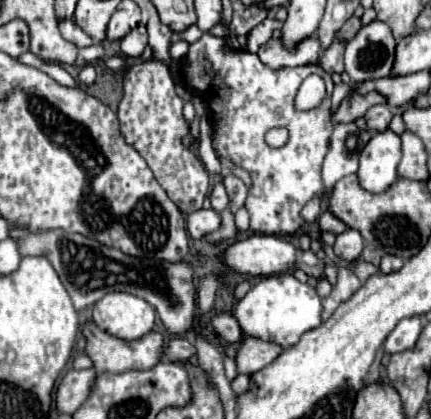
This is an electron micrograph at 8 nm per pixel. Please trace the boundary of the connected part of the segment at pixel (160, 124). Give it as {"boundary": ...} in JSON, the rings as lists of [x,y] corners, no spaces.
{"boundary":[[[152,58],[126,70],[124,98],[118,106],[118,120],[122,136],[148,162],[148,168],[154,172],[170,200],[174,200],[174,204],[186,214],[200,210],[208,194],[210,178],[196,152],[184,146],[184,138],[190,134],[190,124],[182,114],[182,98],[174,90],[168,64]]]}

